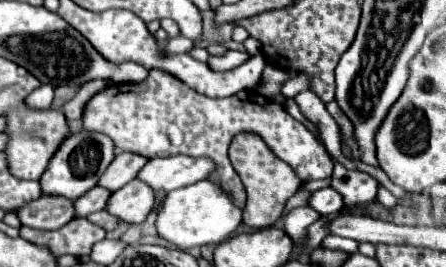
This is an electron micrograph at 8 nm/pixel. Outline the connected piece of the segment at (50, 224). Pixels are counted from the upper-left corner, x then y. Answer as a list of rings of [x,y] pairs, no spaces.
[[[41,195],[23,205],[17,213],[21,225],[33,229],[59,229],[75,217],[75,207],[71,199],[63,199],[61,195]]]

